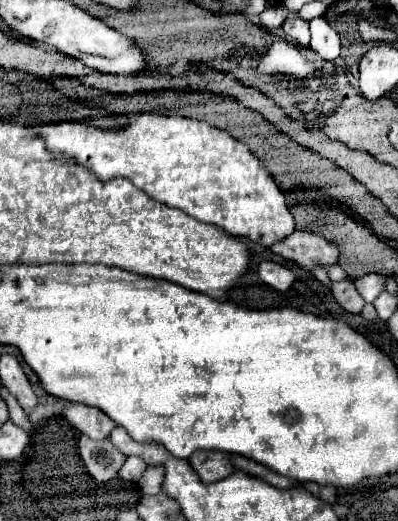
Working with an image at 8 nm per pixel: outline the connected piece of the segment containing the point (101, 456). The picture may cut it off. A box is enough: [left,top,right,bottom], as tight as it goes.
[77,435,125,483]

